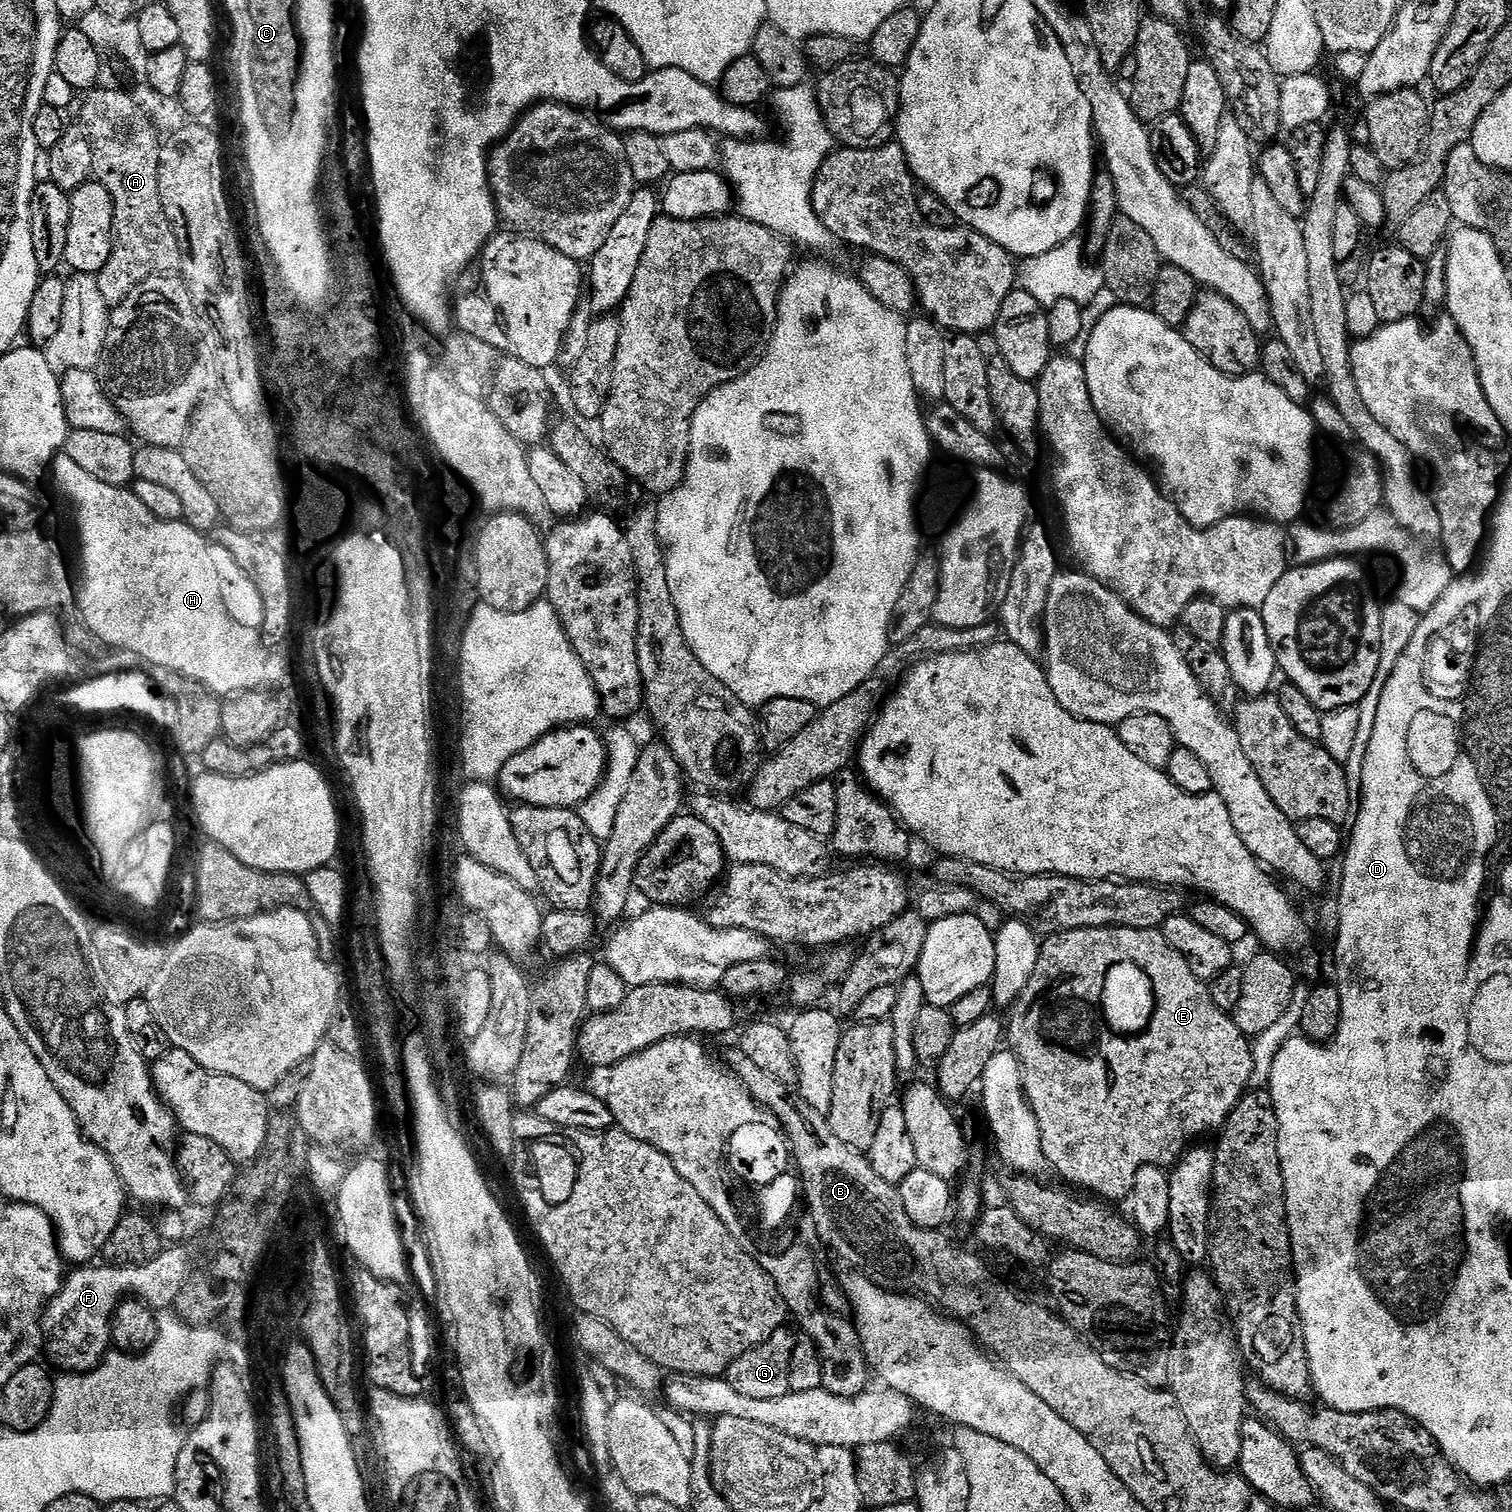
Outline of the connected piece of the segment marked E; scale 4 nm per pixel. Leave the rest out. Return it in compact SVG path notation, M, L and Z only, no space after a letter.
M1087 928L1047 937L1040 946L1038 966L1034 966L1034 974L1030 974L1026 990L1022 990L1019 1000L1011 1005L1010 1012L1012 1021L1009 1019L1006 1024L1006 1040L1010 1050L1019 1058L1020 1067L1024 1069L1024 1097L1028 1099L1038 1122L1047 1167L1053 1168L1062 1179L1093 1192L1096 1195L1093 1197L1104 1202L1127 1201L1132 1195L1138 1170L1144 1166L1171 1169L1199 1141L1196 1140L1199 1136L1223 1129L1236 1103L1249 1091L1252 1082L1254 1058L1249 1037L1238 1030L1235 1019L1229 1013L1214 1006L1211 987L1196 977L1194 970L1190 970L1190 962L1186 962L1186 958L1182 958L1182 954L1178 954L1170 942L1166 942L1160 928Z

